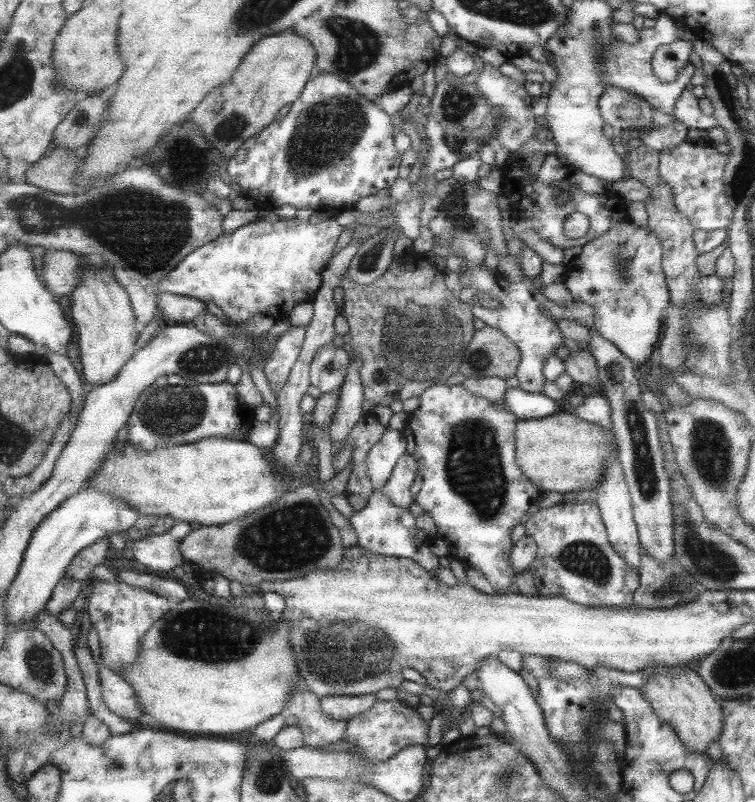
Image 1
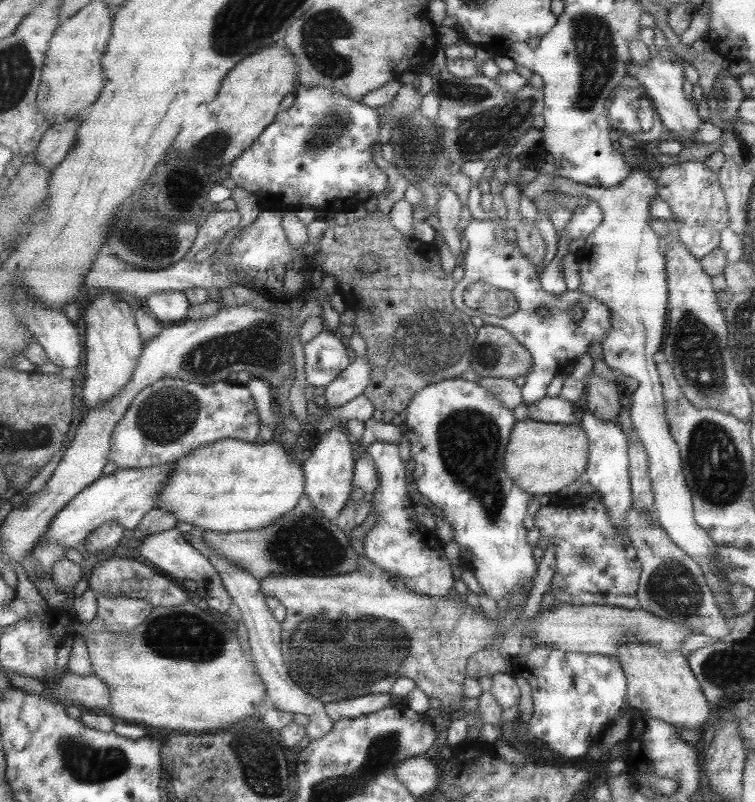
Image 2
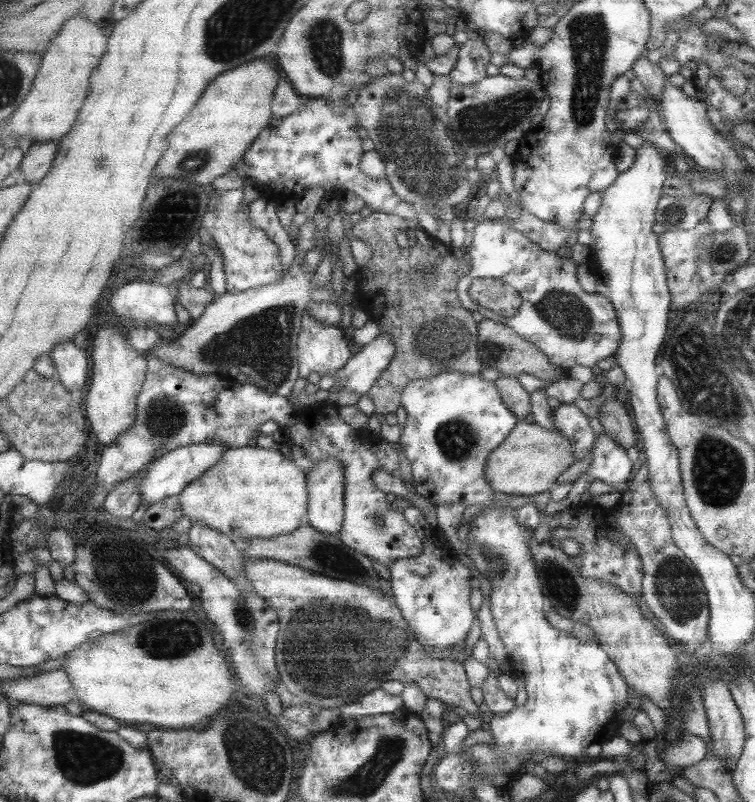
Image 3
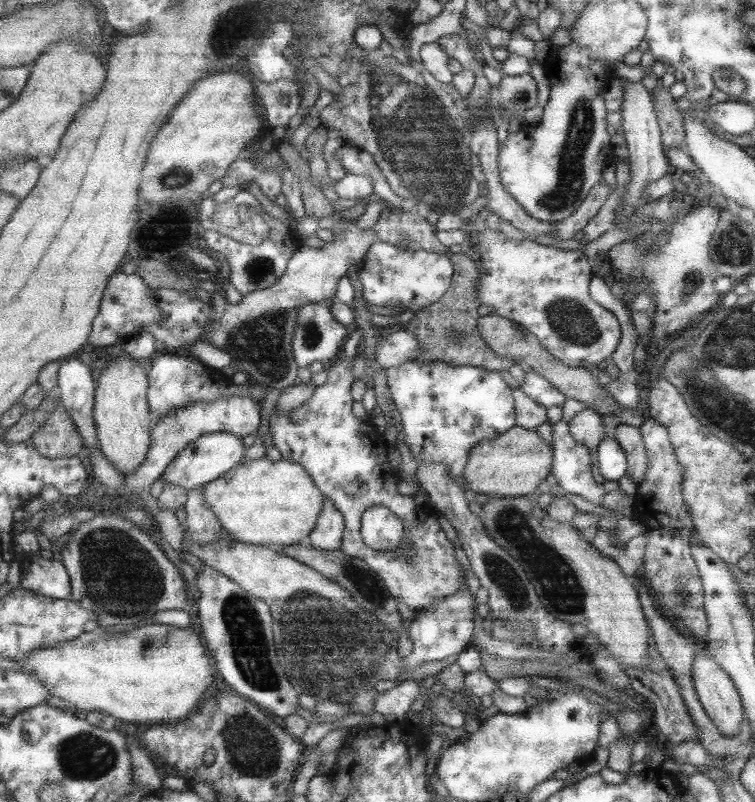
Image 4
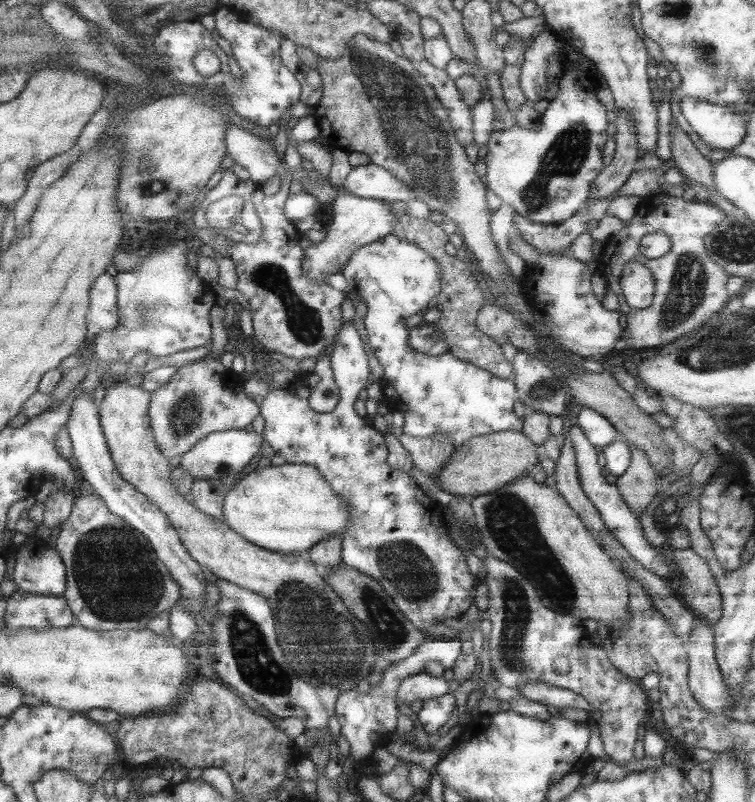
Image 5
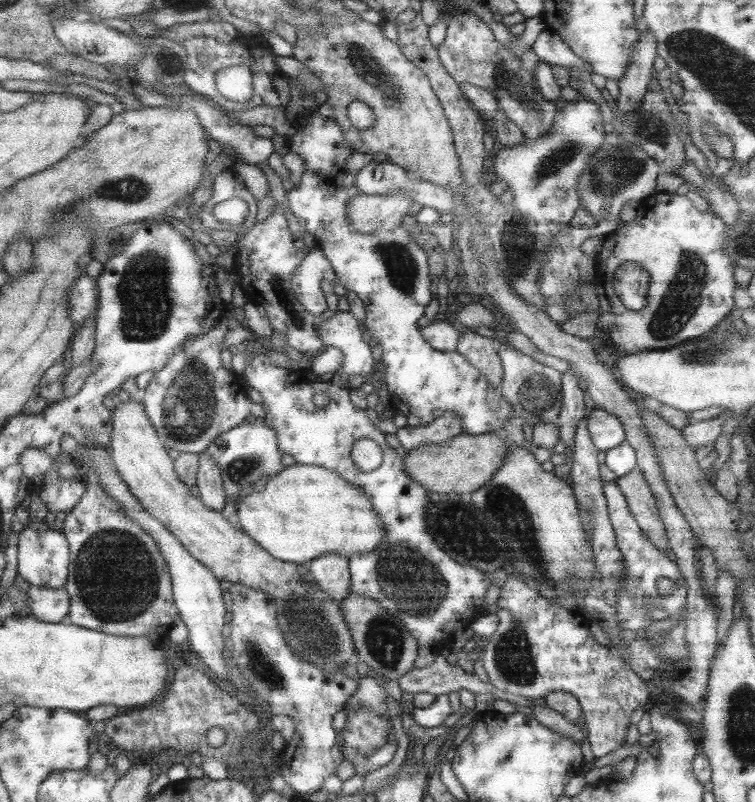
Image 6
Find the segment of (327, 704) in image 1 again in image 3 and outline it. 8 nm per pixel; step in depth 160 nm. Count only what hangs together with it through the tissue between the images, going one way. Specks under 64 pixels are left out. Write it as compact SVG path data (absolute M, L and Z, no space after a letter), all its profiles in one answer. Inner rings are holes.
M377 689L351 704L340 708L340 721L360 719L377 715L392 715L404 706L401 696L393 696L385 690Z

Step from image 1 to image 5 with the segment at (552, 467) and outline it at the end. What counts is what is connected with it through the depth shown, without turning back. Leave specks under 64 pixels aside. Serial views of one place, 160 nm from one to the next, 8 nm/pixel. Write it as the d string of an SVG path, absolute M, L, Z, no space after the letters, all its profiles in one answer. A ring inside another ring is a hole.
M503 431L490 435L476 436L468 440L453 453L452 459L440 472L437 485L444 491L473 498L493 493L524 476L540 469L536 447L522 431Z

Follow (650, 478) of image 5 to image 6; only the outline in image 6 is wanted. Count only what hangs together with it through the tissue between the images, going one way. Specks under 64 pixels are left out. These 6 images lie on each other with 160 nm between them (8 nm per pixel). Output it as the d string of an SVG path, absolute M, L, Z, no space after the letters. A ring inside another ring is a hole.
M637 468L613 482L625 497L629 512L641 532L661 553L669 550L663 523L659 520L655 497Z

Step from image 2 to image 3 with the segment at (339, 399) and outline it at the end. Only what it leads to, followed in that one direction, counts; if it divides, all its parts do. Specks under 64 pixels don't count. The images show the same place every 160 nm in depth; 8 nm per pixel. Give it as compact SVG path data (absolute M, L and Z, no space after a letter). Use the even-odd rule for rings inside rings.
M381 334L375 341L355 353L338 372L338 385L343 390L367 395L396 355L393 335Z

